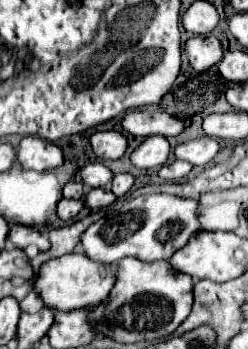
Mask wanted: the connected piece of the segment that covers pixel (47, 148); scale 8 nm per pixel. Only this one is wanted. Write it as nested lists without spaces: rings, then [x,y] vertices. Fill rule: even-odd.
[[[23,137],[17,149],[17,159],[23,169],[35,169],[39,173],[55,169],[65,161],[61,149],[51,141],[43,141],[41,137]]]

